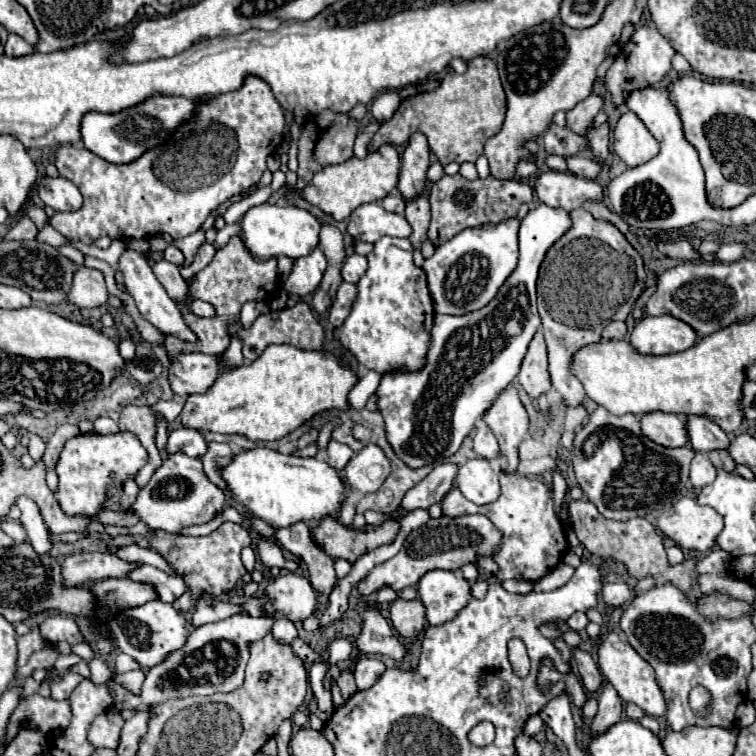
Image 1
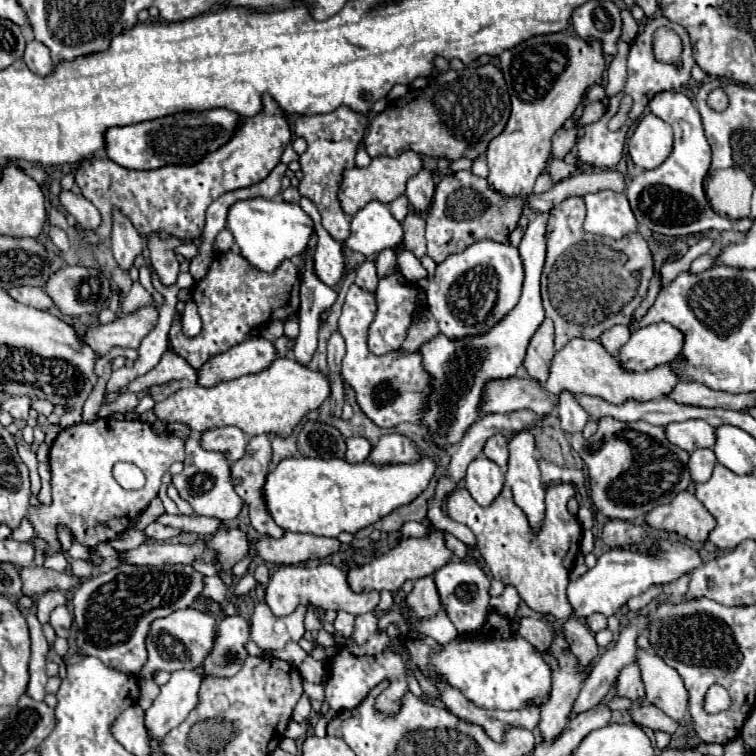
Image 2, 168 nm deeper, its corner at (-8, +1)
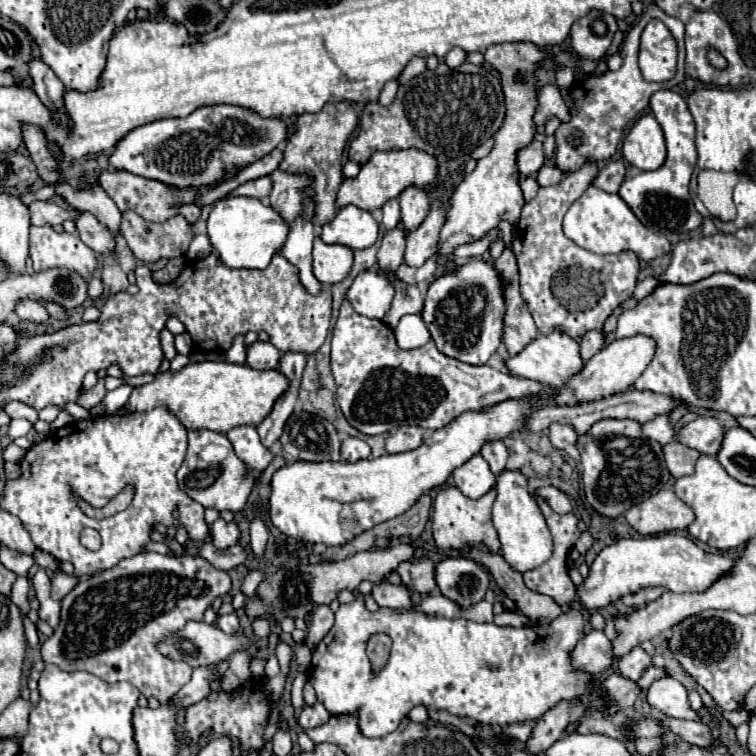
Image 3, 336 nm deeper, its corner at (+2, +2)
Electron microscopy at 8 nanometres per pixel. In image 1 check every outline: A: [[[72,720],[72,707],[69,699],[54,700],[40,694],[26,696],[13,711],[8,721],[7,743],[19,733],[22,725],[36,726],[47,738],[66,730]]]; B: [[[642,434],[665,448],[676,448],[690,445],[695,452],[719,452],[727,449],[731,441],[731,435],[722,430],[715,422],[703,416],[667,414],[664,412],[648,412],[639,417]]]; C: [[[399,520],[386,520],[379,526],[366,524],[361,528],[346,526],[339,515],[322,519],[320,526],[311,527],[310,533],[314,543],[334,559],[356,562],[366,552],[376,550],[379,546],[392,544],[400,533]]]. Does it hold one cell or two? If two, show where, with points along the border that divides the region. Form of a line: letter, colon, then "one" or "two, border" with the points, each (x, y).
A: one
B: two, border (686, 415), (684, 426), (689, 444)
C: one

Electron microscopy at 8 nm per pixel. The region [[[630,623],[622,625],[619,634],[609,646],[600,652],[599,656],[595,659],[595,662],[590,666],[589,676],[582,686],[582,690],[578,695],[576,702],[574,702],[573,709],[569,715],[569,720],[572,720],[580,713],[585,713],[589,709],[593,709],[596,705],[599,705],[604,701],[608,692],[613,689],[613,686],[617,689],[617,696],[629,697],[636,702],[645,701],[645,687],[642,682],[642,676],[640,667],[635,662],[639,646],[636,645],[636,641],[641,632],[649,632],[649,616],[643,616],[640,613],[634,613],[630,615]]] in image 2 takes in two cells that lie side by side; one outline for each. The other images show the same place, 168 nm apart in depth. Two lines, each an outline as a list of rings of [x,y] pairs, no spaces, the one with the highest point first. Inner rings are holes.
[[[634,613],[630,615],[630,617],[632,617],[630,623],[628,623],[628,625],[626,625],[626,623],[622,625],[613,644],[600,652],[599,656],[595,659],[595,662],[590,666],[589,676],[587,677],[584,686],[582,686],[582,690],[580,691],[576,702],[574,702],[573,709],[571,709],[569,715],[569,720],[580,715],[580,713],[585,713],[586,711],[589,711],[589,709],[593,709],[596,705],[603,702],[606,695],[608,695],[608,692],[611,692],[613,686],[615,686],[618,674],[621,673],[621,670],[628,665],[632,665],[632,663],[636,661],[639,648],[639,646],[636,645],[636,641],[641,632],[649,632],[650,618],[649,616],[645,617],[640,613]]]
[[[636,662],[621,670],[615,683],[617,696],[629,697],[636,702],[645,701],[645,687],[642,682],[640,667]]]

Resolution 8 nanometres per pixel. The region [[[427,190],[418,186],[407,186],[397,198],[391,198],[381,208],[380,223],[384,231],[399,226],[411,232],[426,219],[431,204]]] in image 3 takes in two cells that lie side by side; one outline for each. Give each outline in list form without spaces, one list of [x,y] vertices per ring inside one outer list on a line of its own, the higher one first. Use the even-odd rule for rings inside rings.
[[[407,186],[397,196],[401,209],[401,227],[407,232],[418,228],[426,219],[431,204],[431,196],[426,196],[427,190],[418,186]]]
[[[391,198],[384,203],[379,220],[384,231],[392,230],[392,228],[401,225],[401,209],[397,198]]]

